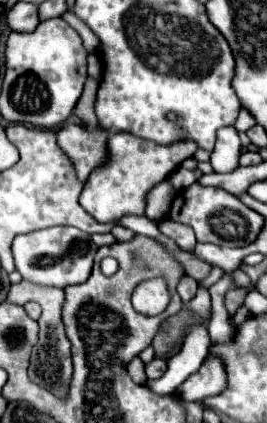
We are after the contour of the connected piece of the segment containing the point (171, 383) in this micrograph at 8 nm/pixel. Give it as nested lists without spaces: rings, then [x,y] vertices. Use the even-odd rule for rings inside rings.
[[[192,326],[188,330],[182,350],[168,360],[166,374],[158,380],[148,380],[146,386],[152,392],[156,390],[158,394],[176,392],[176,388],[188,378],[188,374],[194,374],[200,368],[210,346],[212,346],[212,342],[210,342],[206,326]]]

